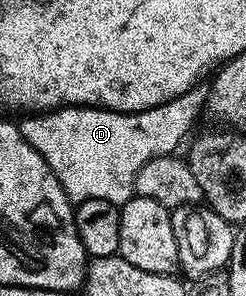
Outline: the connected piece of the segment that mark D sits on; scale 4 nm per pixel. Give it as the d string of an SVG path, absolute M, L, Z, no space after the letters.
M198 84L167 104L134 114L120 114L118 110L103 110L96 106L62 106L26 117L29 119L22 121L20 127L25 139L47 159L50 168L57 173L61 187L70 199L98 198L124 204L137 194L137 177L142 168L152 158L172 155L176 151L173 149L185 137L190 137L189 129L196 124L201 109L206 109L208 96L209 86Z

